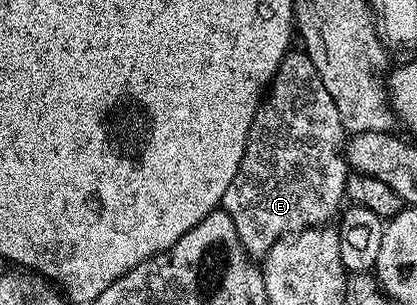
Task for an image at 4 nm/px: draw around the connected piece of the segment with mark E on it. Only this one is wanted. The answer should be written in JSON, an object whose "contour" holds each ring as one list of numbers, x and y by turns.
{"contour":[[291,50,282,60,274,81,270,83,268,95,258,105,252,118,244,158,240,158,232,186,224,190,221,211,232,218,236,234,247,254,261,258,268,250,272,250,277,240,285,240,287,236,301,232,303,228,329,225,333,221,330,219,339,215,346,200,347,175,340,110,336,110,336,102,332,102,332,94,328,94,312,58,304,50]]}

